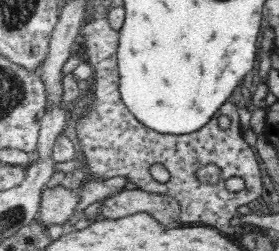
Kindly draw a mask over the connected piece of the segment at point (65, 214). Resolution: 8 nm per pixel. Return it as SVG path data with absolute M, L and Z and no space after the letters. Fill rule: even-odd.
M62 185L45 188L41 191L38 220L46 228L50 225L67 222L75 211L78 193Z

